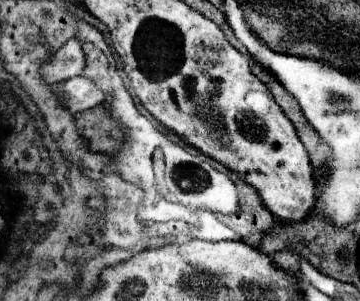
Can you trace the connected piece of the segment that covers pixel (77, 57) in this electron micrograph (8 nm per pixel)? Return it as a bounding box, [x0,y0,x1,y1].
[39,38,85,84]

